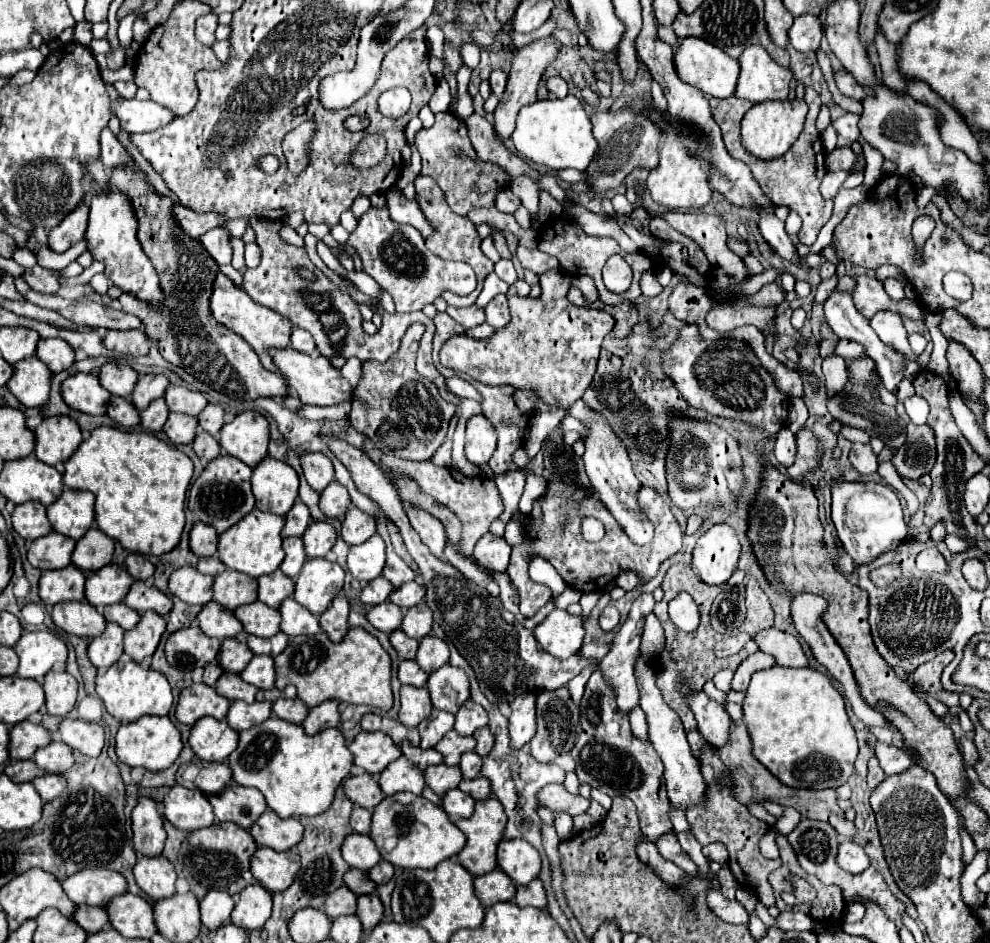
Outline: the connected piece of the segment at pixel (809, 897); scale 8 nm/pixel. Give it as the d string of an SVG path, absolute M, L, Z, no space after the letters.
M790 876L793 883L793 894L782 893L784 902L790 906L811 903L816 898L815 889L804 879L797 876Z

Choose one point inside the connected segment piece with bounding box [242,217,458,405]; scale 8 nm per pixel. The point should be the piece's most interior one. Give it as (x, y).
(318, 306)

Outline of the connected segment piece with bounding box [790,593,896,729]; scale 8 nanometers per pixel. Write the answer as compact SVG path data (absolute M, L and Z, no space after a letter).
M802 593L802 595L796 595L792 599L792 605L790 605L790 611L792 611L792 621L794 621L794 627L796 631L808 641L814 657L818 659L818 663L822 663L832 675L834 679L838 679L844 687L844 695L846 699L850 701L850 707L854 711L854 715L858 719L862 719L868 727L888 727L888 729L896 729L888 719L884 719L884 715L880 711L874 711L870 705L866 705L866 701L862 701L860 693L858 693L858 685L856 685L856 679L854 679L854 673L850 669L850 663L844 655L844 651L840 649L840 645L836 643L836 639L830 635L830 631L824 627L824 621L822 621L822 615L826 613L826 599L820 597L820 595L812 595L812 593Z

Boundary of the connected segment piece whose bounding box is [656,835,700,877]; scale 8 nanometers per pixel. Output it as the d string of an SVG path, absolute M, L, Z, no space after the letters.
M664 835L656 841L656 847L660 851L660 855L668 861L672 861L674 865L678 865L684 873L688 873L690 877L700 877L698 865L692 863L692 859L682 851L682 847L678 847L678 839L674 835Z

